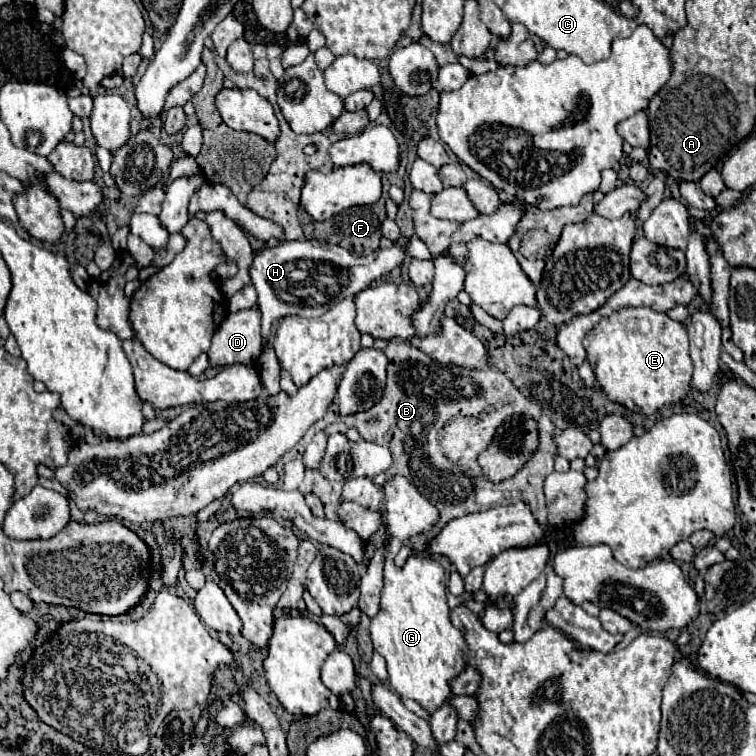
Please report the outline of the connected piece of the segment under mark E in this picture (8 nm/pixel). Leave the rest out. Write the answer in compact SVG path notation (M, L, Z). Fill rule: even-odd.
M649 307L623 309L621 313L601 319L583 339L583 347L593 365L597 383L607 397L625 405L629 411L651 415L663 405L677 403L689 391L693 363L689 357L687 331L677 321L673 321L671 327L665 313L651 311Z

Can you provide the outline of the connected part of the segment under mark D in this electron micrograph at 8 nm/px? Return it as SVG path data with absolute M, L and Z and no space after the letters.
M259 307L231 313L213 335L209 361L211 365L251 363L253 367L259 367L257 357L261 353L261 341Z

